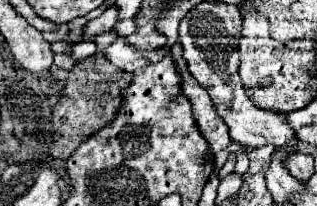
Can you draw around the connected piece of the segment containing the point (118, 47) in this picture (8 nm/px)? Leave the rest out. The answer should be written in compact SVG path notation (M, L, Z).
M116 38L112 42L112 48L106 50L106 58L110 58L110 62L124 72L134 72L142 66L148 66L150 62L156 62L158 58L162 58L162 54L164 54L162 48L150 50L150 52L134 50L124 42L124 38Z

